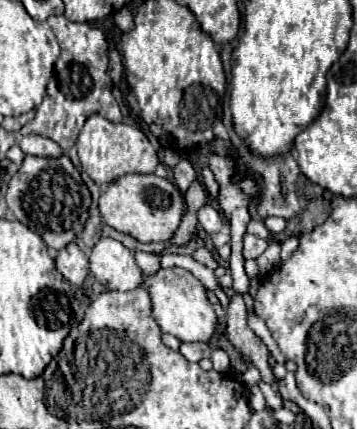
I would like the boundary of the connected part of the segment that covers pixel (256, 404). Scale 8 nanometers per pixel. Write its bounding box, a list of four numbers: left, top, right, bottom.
[249,387,267,411]

